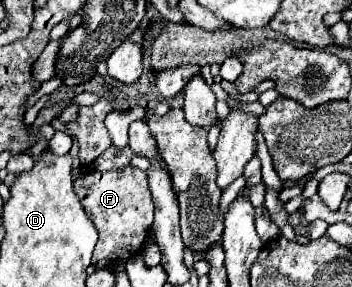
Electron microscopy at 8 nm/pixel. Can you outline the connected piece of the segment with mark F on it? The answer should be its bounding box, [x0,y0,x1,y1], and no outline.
[75,165,153,263]

